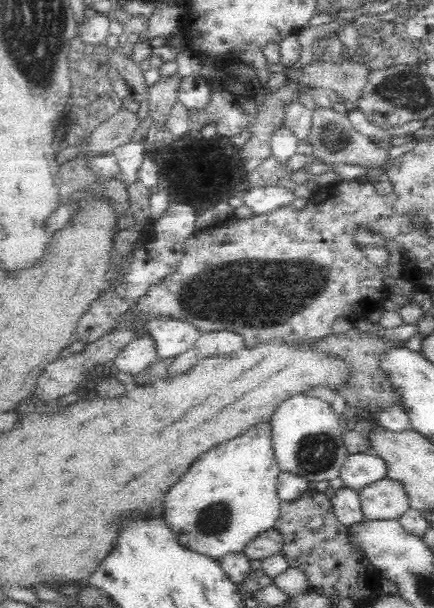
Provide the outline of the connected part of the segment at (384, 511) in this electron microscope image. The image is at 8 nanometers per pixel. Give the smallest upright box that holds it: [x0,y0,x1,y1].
[359,476,411,521]

